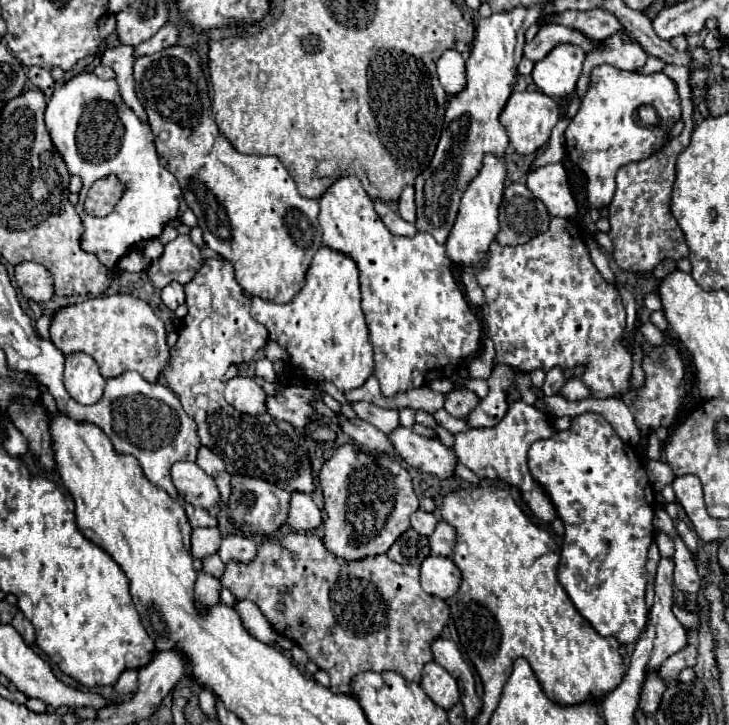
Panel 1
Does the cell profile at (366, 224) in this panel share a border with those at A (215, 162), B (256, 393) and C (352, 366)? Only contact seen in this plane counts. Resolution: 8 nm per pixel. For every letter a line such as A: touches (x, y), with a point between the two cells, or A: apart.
A: touches (318, 222)
B: apart
C: touches (360, 301)

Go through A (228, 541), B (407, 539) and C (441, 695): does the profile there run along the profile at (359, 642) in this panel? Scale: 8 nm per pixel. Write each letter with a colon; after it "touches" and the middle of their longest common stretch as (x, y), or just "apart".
A: touches (244, 562)
B: touches (400, 563)
C: touches (423, 668)

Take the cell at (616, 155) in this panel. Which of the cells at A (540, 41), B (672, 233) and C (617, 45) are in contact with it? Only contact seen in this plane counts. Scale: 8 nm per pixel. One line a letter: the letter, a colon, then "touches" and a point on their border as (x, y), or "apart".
A: apart
B: touches (627, 164)
C: touches (617, 68)

